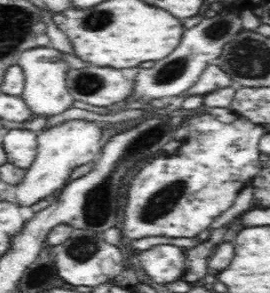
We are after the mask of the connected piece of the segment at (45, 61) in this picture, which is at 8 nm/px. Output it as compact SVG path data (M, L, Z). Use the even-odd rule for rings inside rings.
M50 46L30 48L30 50L22 52L17 65L22 68L24 79L20 95L32 111L32 119L37 116L56 116L72 107L73 96L66 86L66 70L69 68L69 64L61 51Z

